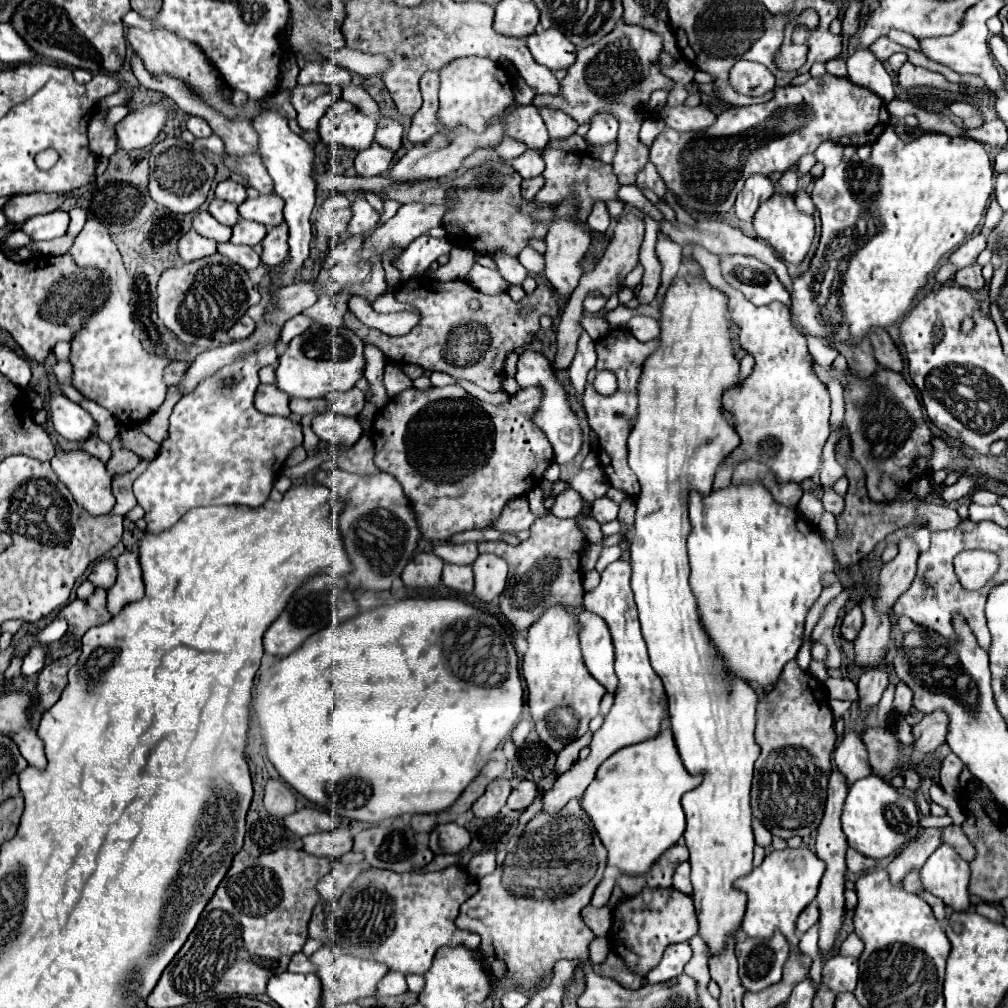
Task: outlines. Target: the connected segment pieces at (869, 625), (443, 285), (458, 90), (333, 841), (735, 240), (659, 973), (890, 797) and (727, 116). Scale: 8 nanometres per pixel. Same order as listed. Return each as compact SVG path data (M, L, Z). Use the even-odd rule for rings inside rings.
M872 594L866 596L862 612L864 612L864 626L858 638L854 640L854 650L856 650L856 664L860 668L868 668L868 664L876 664L876 660L880 660L884 652L888 652L892 620L890 616L880 616L874 612Z
M418 276L402 282L394 296L398 302L414 304L422 320L418 326L412 328L412 332L404 336L388 336L374 328L364 326L352 312L346 314L344 326L356 332L366 344L374 344L380 348L380 352L396 362L396 364L420 364L426 372L448 372L458 380L468 380L472 384L478 384L480 388L488 392L498 392L502 388L504 380L504 360L506 354L512 350L526 348L526 344L532 340L532 336L538 332L540 316L558 316L558 302L554 292L540 284L534 294L524 296L520 304L516 304L506 292L488 296L472 288L464 280L452 280L452 282L438 282L430 276ZM470 298L478 298L482 302L482 308L478 312L470 312L466 302ZM522 308L530 308L528 318L522 318ZM454 330L462 330L462 336L454 336Z
M456 58L448 62L444 68L438 70L440 74L440 88L438 88L438 98L440 98L440 108L438 108L438 120L442 124L442 130L438 134L450 134L458 126L466 126L470 132L486 132L488 122L492 118L500 118L504 124L504 136L516 138L524 142L528 148L538 148L544 150L546 144L550 142L544 120L540 118L536 106L514 106L514 96L508 94L502 98L502 88L512 88L508 76L494 60L488 58Z
M336 828L334 832L320 832L302 838L302 850L312 856L328 856L340 858L342 854L352 850L352 836L346 828Z
M698 220L694 228L686 228L686 226L682 228L682 226L674 226L674 224L670 224L670 222L664 222L664 224L662 224L662 230L664 230L664 234L668 234L674 242L678 242L678 244L682 244L682 246L686 246L686 244L700 244L700 246L704 246L706 250L710 250L710 252L714 252L714 254L720 254L720 256L722 256L722 254L744 254L744 256L760 258L760 262L768 264L768 266L776 272L778 280L792 292L792 278L790 278L790 274L788 274L788 270L786 270L786 266L784 266L784 262L782 262L782 260L776 256L776 252L774 252L766 242L762 242L760 238L746 236L742 230L732 228L730 224L718 222L718 220Z
M678 942L678 944L672 944L664 950L664 956L662 956L662 962L652 970L648 972L646 980L650 984L656 984L656 982L666 982L666 980L672 980L676 976L682 974L686 962L692 958L692 948L688 942Z
M868 776L854 782L848 790L842 812L842 830L850 848L862 852L868 858L882 860L918 836L918 820L918 806L908 794L880 780L880 776Z
M824 74L810 78L802 86L776 90L776 96L766 104L728 108L704 132L662 132L650 148L650 162L660 172L666 188L678 196L682 208L708 216L724 214L734 206L736 194L744 186L738 184L740 178L784 172L804 154L814 152L824 140L842 146L874 144L888 122L886 102L870 88L858 86L848 78Z

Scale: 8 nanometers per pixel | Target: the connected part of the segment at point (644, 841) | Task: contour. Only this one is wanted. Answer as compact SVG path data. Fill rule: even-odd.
M670 728L652 740L612 754L598 768L596 778L582 796L582 806L608 850L608 864L632 876L648 872L664 850L674 846L684 834L686 818L680 798L684 792L696 788L700 780L700 774L690 774L684 768Z

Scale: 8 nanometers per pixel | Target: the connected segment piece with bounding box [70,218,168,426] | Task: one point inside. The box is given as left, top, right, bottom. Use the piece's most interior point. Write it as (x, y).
(110, 366)

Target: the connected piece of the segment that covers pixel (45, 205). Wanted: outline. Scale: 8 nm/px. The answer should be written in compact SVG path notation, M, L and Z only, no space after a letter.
M32 192L32 194L18 194L8 200L4 206L4 214L16 226L22 226L28 218L36 214L48 214L60 208L58 204L60 194L46 194L46 192Z

